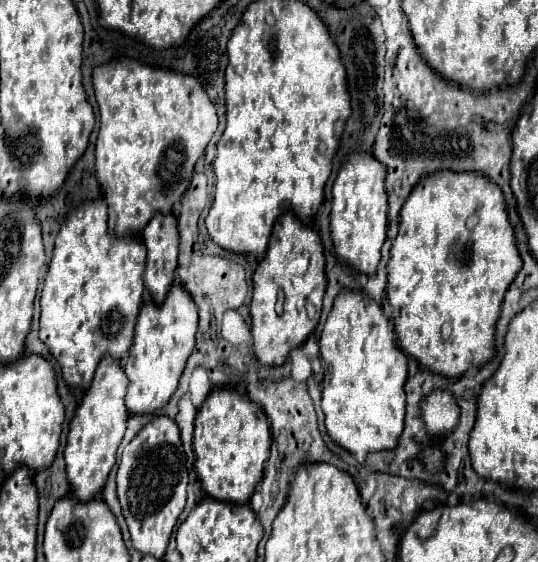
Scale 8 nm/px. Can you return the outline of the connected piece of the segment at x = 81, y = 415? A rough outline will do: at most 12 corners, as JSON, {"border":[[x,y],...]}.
{"border":[[106,357],[70,423],[72,493],[106,485],[126,431],[126,375]]}

